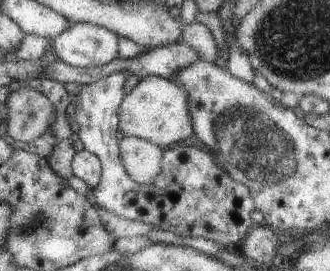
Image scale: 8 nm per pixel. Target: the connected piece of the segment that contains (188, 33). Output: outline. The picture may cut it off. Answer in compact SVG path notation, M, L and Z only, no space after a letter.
M192 20L182 27L179 44L192 47L203 62L213 63L218 59L219 51L210 29L200 22Z

